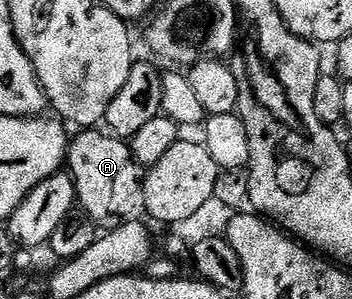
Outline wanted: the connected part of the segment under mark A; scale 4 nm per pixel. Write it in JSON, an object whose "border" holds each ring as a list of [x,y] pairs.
{"border":[[[83,130],[78,135],[70,141],[65,161],[66,171],[75,184],[78,207],[83,207],[88,218],[103,230],[119,228],[136,219],[143,208],[145,169],[135,160],[130,143],[106,130]]]}

